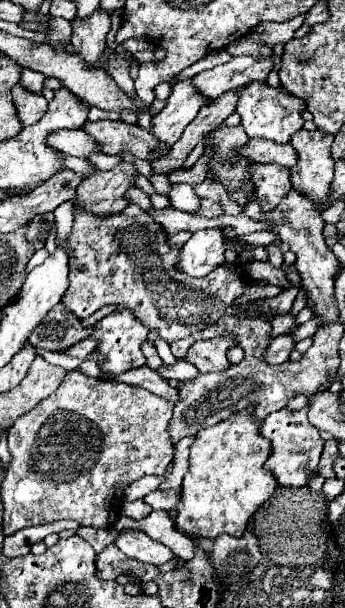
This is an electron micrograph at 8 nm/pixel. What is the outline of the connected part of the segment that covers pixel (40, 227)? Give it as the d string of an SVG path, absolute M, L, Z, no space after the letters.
M35 216L35 218L27 224L27 228L25 228L25 238L27 238L29 242L33 242L33 240L47 240L51 228L53 228L53 220L49 222L49 220L43 220L41 216Z

